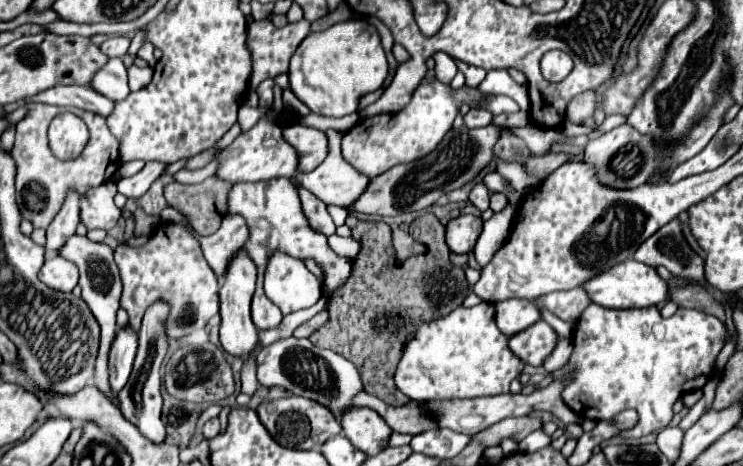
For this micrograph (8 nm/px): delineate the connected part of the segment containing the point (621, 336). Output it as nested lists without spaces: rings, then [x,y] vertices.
[[[592,303],[578,319],[574,329],[574,353],[570,365],[576,367],[576,379],[562,391],[564,403],[580,417],[592,421],[614,421],[624,409],[638,411],[638,423],[618,431],[616,437],[638,439],[664,429],[674,417],[674,403],[690,391],[702,389],[716,369],[718,353],[726,341],[726,325],[702,311],[676,311],[670,319],[662,319],[656,307],[648,309],[608,309]]]

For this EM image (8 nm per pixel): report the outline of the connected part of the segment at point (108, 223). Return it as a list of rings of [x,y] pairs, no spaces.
[[[102,183],[82,197],[80,219],[88,229],[110,231],[112,227],[116,227],[120,209],[114,205],[114,195],[116,187],[106,187],[106,183]]]

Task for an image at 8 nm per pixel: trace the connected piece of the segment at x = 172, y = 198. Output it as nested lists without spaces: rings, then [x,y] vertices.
[[[208,177],[198,185],[182,185],[173,181],[164,187],[164,197],[170,207],[188,215],[192,227],[200,235],[212,235],[228,211],[228,193],[232,183]]]

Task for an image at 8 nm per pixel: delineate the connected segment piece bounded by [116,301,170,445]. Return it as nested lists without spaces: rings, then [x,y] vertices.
[[[158,301],[152,303],[146,309],[146,315],[142,319],[140,325],[140,345],[138,345],[138,353],[134,359],[134,369],[132,375],[126,383],[126,387],[122,391],[116,393],[118,397],[118,407],[124,415],[124,419],[128,419],[132,425],[136,425],[140,429],[140,433],[150,439],[154,445],[162,445],[166,443],[166,427],[160,419],[160,411],[162,411],[162,395],[160,395],[160,365],[168,353],[168,333],[166,333],[166,321],[170,315],[170,305],[166,301]]]

